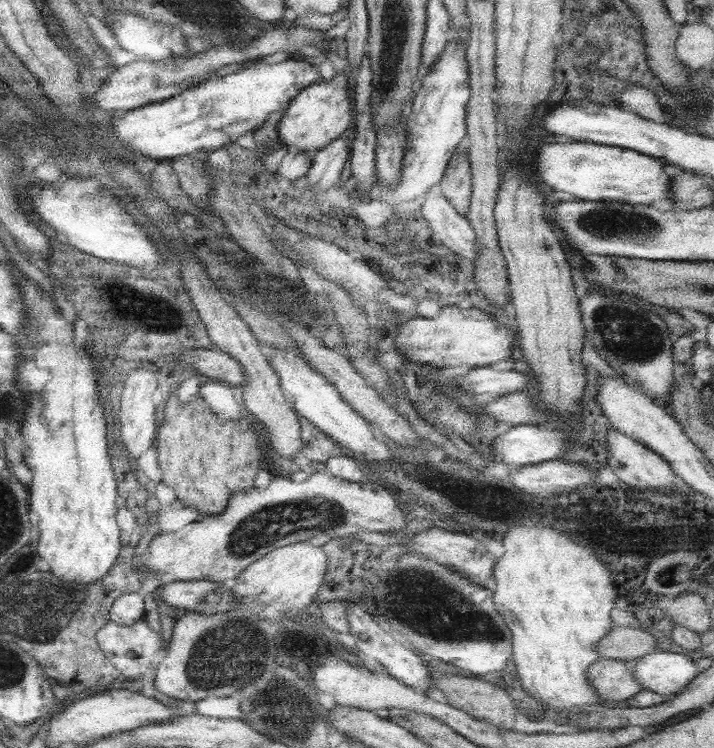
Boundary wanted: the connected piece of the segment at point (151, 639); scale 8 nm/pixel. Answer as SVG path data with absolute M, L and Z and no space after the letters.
M143 618L137 619L132 625L117 625L107 621L101 629L95 632L95 640L105 659L119 672L121 679L134 683L156 663L164 653L161 649L159 633L149 628Z

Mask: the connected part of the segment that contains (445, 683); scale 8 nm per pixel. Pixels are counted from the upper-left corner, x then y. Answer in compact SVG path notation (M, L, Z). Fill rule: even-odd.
M445 674L443 678L430 679L428 690L439 690L447 700L445 703L483 721L483 723L499 727L499 731L511 731L515 713L519 710L515 707L515 701L503 688L503 683L494 685L478 678L459 678L459 676Z

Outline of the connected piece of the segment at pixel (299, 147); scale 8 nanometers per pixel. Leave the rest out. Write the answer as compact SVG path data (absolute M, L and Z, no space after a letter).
M345 74L322 79L301 89L284 108L276 123L277 137L289 150L311 154L335 140L353 121L349 102L349 84Z

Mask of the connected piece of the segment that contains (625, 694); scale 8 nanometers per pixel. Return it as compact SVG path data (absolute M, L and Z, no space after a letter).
M599 658L586 668L586 678L595 689L598 702L627 700L641 691L631 665L630 662Z

